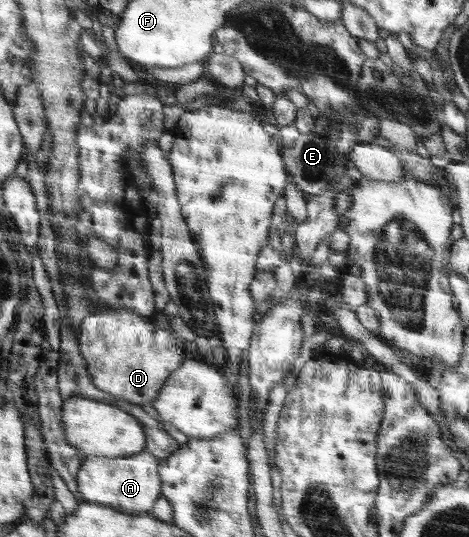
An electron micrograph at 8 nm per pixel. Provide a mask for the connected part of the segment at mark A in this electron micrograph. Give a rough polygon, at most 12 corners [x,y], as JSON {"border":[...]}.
{"border":[[87,455],[76,482],[85,502],[139,515],[162,495],[158,457]]}

